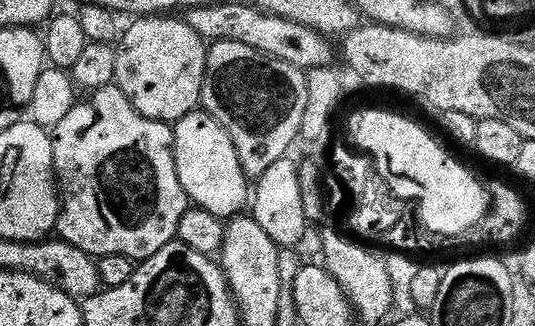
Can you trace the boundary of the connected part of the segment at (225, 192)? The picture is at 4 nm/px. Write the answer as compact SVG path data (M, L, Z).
M197 111L175 122L172 134L178 179L191 204L221 219L243 214L250 201L250 178L244 174L234 139L226 135L226 127L222 127L222 123L218 123L210 114Z

